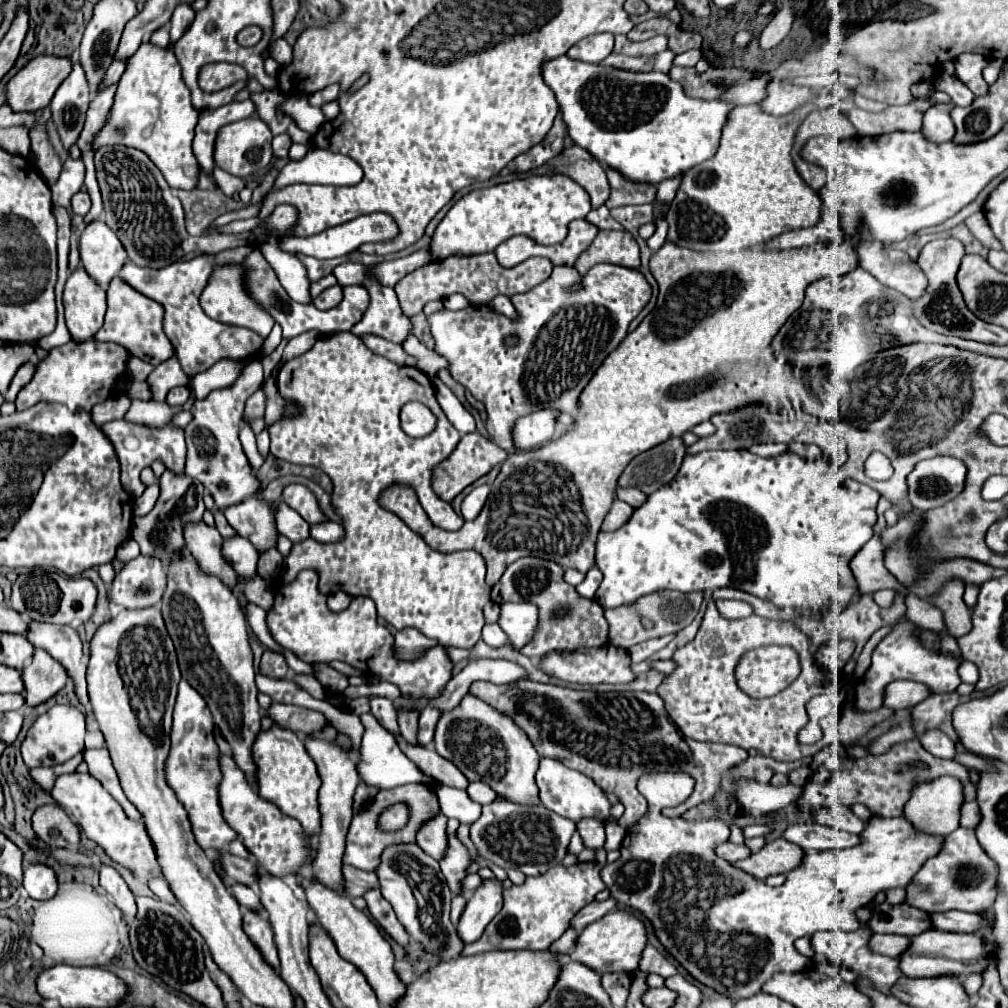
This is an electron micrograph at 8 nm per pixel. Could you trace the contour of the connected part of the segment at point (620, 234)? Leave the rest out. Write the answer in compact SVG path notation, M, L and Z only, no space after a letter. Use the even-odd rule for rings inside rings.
M599 231L591 247L579 255L575 269L585 275L597 263L639 269L639 245L627 231Z

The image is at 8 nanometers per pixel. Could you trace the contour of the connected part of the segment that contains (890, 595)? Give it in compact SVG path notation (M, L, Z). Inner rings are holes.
M881 589L881 591L877 591L877 593L873 595L873 599L875 599L875 603L877 603L879 607L891 607L891 605L893 605L893 599L895 599L895 591Z

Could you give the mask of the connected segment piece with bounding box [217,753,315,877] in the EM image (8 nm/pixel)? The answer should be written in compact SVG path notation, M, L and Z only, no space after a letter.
M219 753L219 771L221 781L217 785L217 793L219 793L219 805L223 809L223 819L237 835L241 835L243 845L255 855L261 869L273 873L275 877L289 877L311 867L315 855L313 843L311 835L307 835L301 829L301 823L281 813L277 805L261 799L257 791L245 781L245 775L237 769L237 765L229 755Z

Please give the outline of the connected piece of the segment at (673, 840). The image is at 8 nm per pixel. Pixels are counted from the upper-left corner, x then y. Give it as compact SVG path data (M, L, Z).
M647 813L627 829L619 849L621 857L615 863L607 863L601 877L611 891L611 897L641 911L651 921L665 949L697 981L737 1001L759 993L765 981L777 971L801 971L807 967L809 959L795 949L795 939L839 927L845 931L859 929L857 909L871 903L883 889L905 889L923 863L937 855L943 845L941 837L913 831L905 817L871 817L861 835L865 837L865 845L857 845L857 849L807 853L805 861L787 873L783 885L769 887L765 881L741 871L715 853L717 845L729 841L729 827L723 821L715 817L687 821L683 817L669 819L661 813Z

